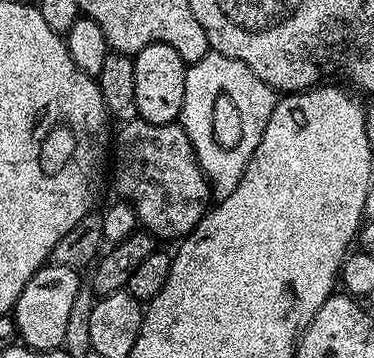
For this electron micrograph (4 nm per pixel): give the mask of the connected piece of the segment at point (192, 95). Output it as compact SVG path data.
M210 52L205 58L191 63L186 69L186 96L178 122L183 126L187 137L192 134L192 118L196 118L196 130L200 130L200 126L204 126L204 130L208 130L208 110L211 110L211 97L215 93L219 93L221 89L232 93L233 99L238 100L238 105L240 105L240 114L244 114L243 141L236 150L232 150L232 154L224 154L224 150L217 150L216 146L192 146L200 168L207 177L211 193L217 199L230 196L230 192L234 192L234 188L238 188L248 161L252 159L252 154L258 148L258 140L262 140L262 132L278 101L277 91L267 86L262 80L258 80L258 76L254 76L254 72L250 72L250 68L246 68L246 64L242 64L242 60L234 60L227 58L224 54Z

